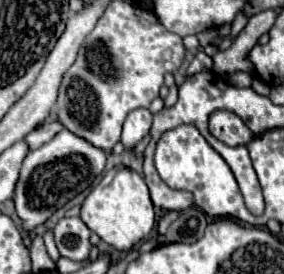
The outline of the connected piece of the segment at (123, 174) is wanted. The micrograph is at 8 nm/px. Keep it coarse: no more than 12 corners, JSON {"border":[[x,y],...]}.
{"border":[[112,168],[82,204],[84,224],[116,250],[156,224],[144,178]]}

